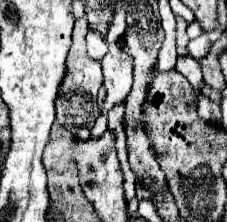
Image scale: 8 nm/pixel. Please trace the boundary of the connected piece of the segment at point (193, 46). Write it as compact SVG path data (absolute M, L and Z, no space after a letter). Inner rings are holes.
M203 31L201 37L195 39L195 41L191 41L187 49L189 49L189 55L191 55L195 61L207 57L207 53L209 53L209 49L211 49L211 43L209 43L209 39L207 39L207 33Z

